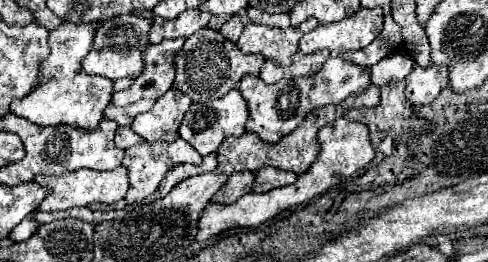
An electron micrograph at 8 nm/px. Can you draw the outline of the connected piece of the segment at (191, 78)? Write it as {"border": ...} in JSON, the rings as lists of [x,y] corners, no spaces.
{"border":[[[202,28],[200,32],[186,38],[184,48],[180,54],[176,54],[176,78],[174,86],[188,94],[192,102],[206,102],[216,96],[224,96],[224,92],[238,88],[238,82],[242,76],[258,76],[260,68],[264,64],[264,56],[260,52],[256,54],[244,54],[236,48],[234,42],[220,36],[218,30]]]}

